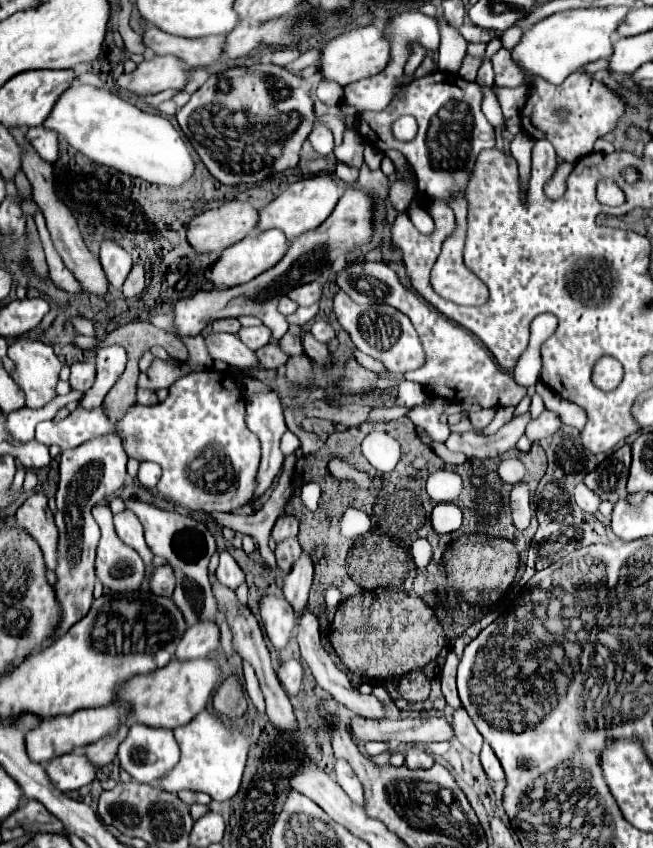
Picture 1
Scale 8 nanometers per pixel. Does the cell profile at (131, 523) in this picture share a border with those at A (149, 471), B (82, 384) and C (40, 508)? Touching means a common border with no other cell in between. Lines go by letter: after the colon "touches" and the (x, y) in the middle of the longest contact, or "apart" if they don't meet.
A: apart
B: apart
C: apart

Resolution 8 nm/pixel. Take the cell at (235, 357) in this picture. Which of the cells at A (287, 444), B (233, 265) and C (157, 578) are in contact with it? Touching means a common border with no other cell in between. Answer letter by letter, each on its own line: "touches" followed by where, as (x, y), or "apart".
A: apart
B: apart
C: apart

